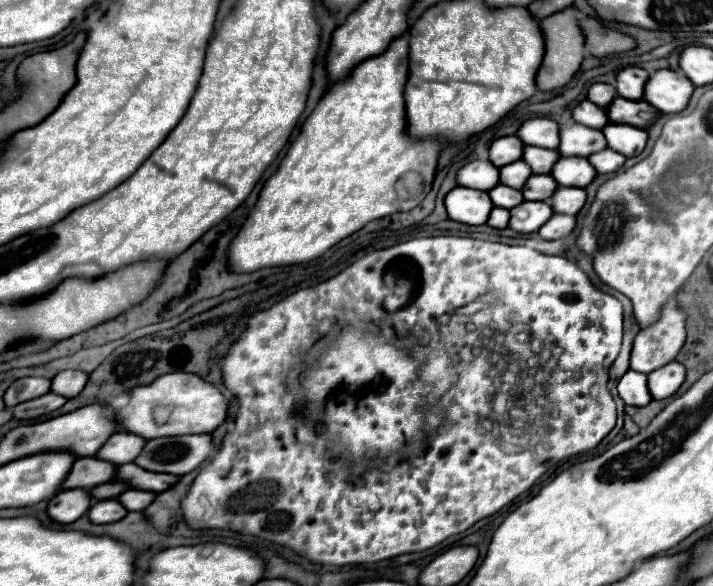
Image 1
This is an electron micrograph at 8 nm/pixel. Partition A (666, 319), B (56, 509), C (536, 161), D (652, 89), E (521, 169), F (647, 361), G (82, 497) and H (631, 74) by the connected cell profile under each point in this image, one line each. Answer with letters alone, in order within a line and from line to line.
A F
B G
C
D
E
H

